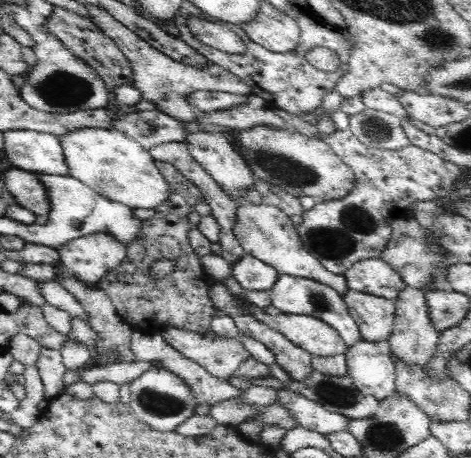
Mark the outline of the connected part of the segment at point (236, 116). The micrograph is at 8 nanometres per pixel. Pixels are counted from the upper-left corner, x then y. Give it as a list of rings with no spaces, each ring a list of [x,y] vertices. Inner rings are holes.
[[[250,94],[249,97],[248,104],[228,108],[228,110],[199,112],[196,113],[195,118],[202,125],[212,123],[233,129],[247,129],[254,125],[286,127],[286,121],[280,118],[272,107],[268,106],[268,102],[264,98],[256,94]]]

